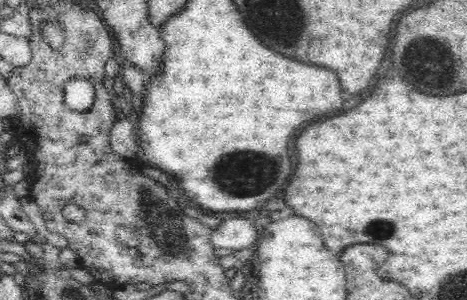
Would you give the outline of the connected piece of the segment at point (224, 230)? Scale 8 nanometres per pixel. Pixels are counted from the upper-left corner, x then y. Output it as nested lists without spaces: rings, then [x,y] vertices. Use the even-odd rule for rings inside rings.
[[[243,216],[222,220],[217,229],[210,235],[210,242],[214,249],[245,249],[252,248],[257,237],[255,226],[251,219]]]

